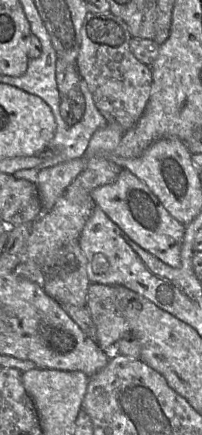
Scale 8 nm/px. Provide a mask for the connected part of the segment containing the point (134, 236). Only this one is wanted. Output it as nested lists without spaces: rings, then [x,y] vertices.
[[[122,169],[113,183],[95,188],[92,199],[95,205],[141,248],[172,268],[180,267],[186,226],[177,221],[149,187],[132,172]]]

